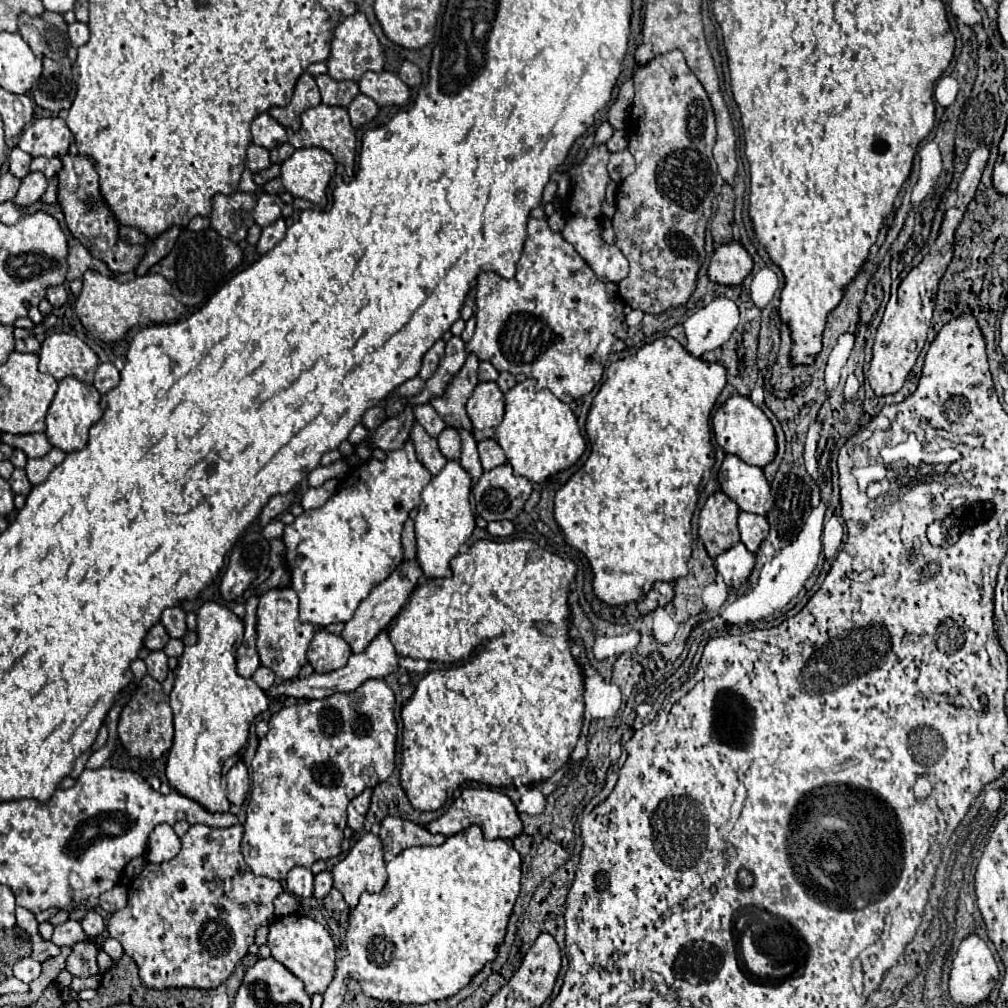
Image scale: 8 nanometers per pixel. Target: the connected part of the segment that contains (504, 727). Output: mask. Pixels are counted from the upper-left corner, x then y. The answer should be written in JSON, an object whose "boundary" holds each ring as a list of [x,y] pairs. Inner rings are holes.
{"boundary":[[[525,538],[477,540],[467,552],[457,554],[451,560],[451,572],[451,578],[421,582],[397,614],[389,632],[393,646],[401,656],[437,660],[448,665],[444,670],[429,672],[401,709],[403,758],[399,767],[400,784],[413,808],[423,812],[441,808],[463,782],[501,788],[511,784],[529,786],[551,778],[569,760],[583,726],[583,674],[571,656],[567,604],[569,584],[575,578],[577,564],[569,558],[559,558]],[[479,642],[485,647],[477,656],[471,657]],[[467,656],[470,656],[470,662],[449,667],[451,662]]]}

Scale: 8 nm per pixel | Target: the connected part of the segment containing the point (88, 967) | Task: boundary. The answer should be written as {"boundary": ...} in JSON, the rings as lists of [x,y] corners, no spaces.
{"boundary":[[[79,942],[73,946],[69,958],[67,958],[67,970],[73,976],[87,978],[93,974],[99,974],[97,968],[97,948],[91,946],[89,942]]]}

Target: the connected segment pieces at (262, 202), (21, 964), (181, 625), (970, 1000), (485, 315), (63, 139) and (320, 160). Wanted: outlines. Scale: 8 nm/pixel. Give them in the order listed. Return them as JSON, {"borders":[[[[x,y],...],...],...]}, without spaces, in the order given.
{"borders":[[[[263,194],[257,200],[257,206],[253,210],[253,218],[259,226],[269,226],[273,224],[277,218],[281,218],[281,208],[277,206],[277,196],[271,194]]],[[[25,958],[25,960],[19,960],[15,966],[13,966],[13,974],[15,978],[23,980],[23,982],[33,982],[35,978],[39,978],[41,974],[41,962],[33,960],[33,958]]],[[[167,608],[163,612],[161,624],[165,624],[167,632],[171,638],[183,638],[187,632],[187,624],[185,624],[185,614],[181,608]]],[[[977,934],[967,936],[953,958],[949,976],[951,998],[963,1006],[977,1006],[989,998],[997,980],[999,968],[989,946]]],[[[529,218],[527,240],[517,264],[515,278],[505,280],[495,272],[479,274],[475,304],[477,330],[475,336],[467,342],[467,352],[477,354],[479,360],[491,362],[499,372],[523,372],[527,378],[539,380],[541,388],[549,388],[565,404],[589,394],[595,388],[603,376],[613,342],[627,338],[627,324],[623,312],[619,310],[617,286],[613,282],[599,282],[593,270],[575,252],[575,248],[565,242],[559,232],[553,232],[545,218]]],[[[53,116],[53,118],[39,118],[29,128],[25,128],[17,146],[29,152],[31,156],[51,158],[51,156],[65,156],[71,142],[73,134],[67,128],[65,120]]],[[[301,148],[295,150],[281,164],[281,182],[285,190],[295,196],[309,200],[317,206],[327,204],[327,184],[335,174],[335,160],[323,148]]]]}

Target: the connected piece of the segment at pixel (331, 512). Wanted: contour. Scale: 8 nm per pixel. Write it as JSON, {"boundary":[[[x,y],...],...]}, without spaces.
{"boundary":[[[411,440],[405,444],[405,448],[399,448],[397,452],[387,452],[387,460],[385,462],[377,462],[375,458],[371,458],[365,466],[361,466],[357,470],[357,478],[345,478],[341,488],[337,490],[337,494],[333,494],[321,508],[315,508],[315,510],[307,510],[303,512],[301,516],[295,518],[293,524],[285,526],[285,532],[283,532],[283,542],[287,546],[287,564],[289,564],[289,572],[291,572],[291,588],[295,590],[295,594],[299,596],[299,620],[301,622],[309,622],[313,626],[327,626],[327,624],[333,624],[333,622],[347,622],[361,600],[365,600],[369,596],[369,592],[379,586],[399,564],[401,564],[401,554],[403,554],[403,548],[401,548],[401,530],[403,530],[403,522],[409,518],[409,512],[413,508],[417,508],[421,504],[421,490],[429,484],[431,480],[431,474],[429,470],[417,460],[417,454],[415,454],[415,448],[411,444]]]}

